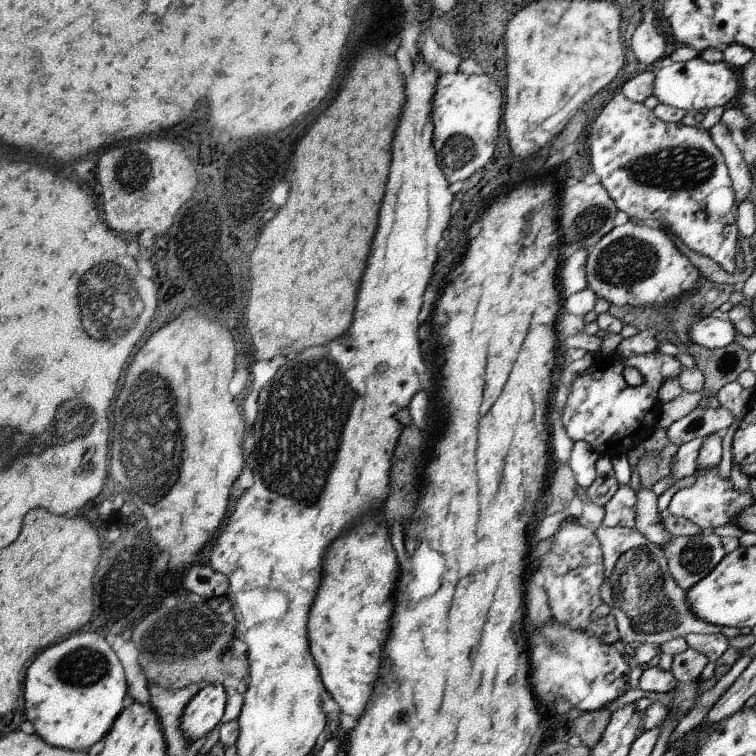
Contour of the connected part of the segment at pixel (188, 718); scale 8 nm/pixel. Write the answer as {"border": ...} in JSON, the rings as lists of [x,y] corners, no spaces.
{"border":[[[203,684],[199,694],[195,694],[179,720],[179,730],[187,742],[201,742],[203,736],[213,730],[225,708],[223,684]]]}

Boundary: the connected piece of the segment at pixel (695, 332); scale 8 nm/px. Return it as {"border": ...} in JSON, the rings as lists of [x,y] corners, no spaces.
{"border":[[[703,318],[687,328],[687,336],[693,344],[703,346],[707,350],[719,350],[731,346],[735,340],[735,326],[725,318]]]}

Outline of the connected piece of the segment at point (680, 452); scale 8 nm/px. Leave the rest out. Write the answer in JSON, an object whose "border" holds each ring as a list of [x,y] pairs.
{"border":[[[695,438],[695,440],[691,440],[691,442],[687,442],[687,444],[681,444],[681,446],[677,448],[677,456],[675,456],[675,460],[673,460],[673,464],[671,464],[669,476],[651,488],[657,496],[661,496],[667,488],[675,486],[675,482],[679,482],[679,480],[683,480],[683,478],[687,478],[687,476],[695,476],[695,472],[697,472],[695,460],[697,460],[697,456],[699,456],[701,442],[703,442],[703,438]]]}

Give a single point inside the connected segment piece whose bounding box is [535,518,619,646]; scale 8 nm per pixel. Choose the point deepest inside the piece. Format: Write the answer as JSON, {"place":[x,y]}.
{"place":[573,573]}

